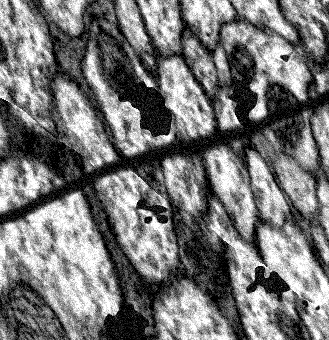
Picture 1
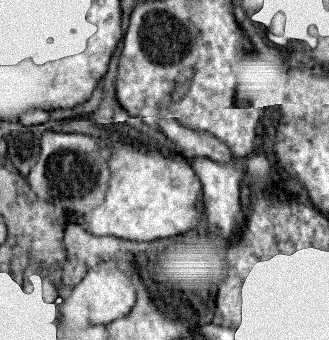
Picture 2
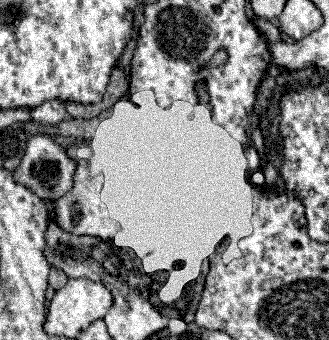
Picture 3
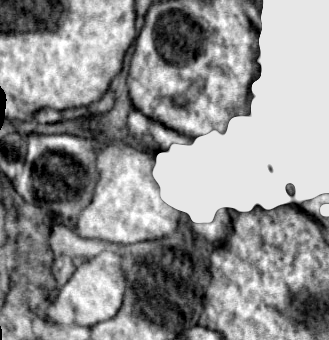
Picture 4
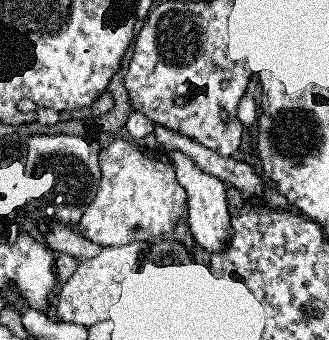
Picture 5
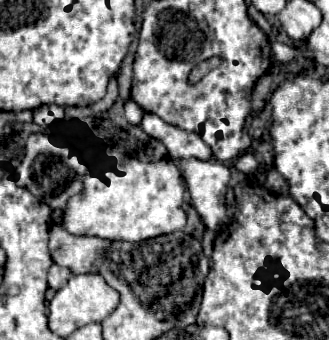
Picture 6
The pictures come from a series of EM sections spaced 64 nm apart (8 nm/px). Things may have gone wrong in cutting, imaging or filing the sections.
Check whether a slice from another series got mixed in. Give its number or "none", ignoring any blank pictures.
1

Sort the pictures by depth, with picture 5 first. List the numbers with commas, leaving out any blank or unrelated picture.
5, 4, 2, 6, 3

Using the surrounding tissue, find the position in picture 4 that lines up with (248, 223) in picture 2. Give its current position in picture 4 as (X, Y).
(234, 225)

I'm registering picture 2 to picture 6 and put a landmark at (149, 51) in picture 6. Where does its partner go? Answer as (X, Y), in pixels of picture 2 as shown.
(135, 53)

